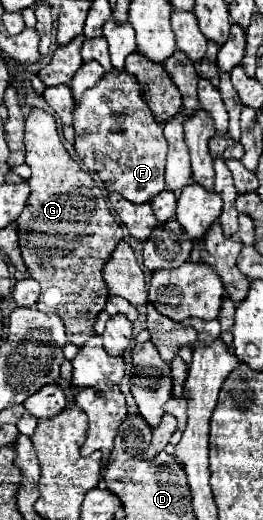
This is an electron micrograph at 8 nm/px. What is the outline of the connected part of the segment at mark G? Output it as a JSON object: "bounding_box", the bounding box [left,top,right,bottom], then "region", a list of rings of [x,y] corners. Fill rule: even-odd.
{"bounding_box":[18,107,124,347],"region":[[[32,107],[26,117],[24,131],[26,145],[26,165],[32,169],[32,177],[28,179],[30,197],[28,203],[18,217],[18,237],[22,259],[30,271],[30,275],[42,285],[42,299],[38,299],[36,309],[44,313],[56,313],[62,317],[66,325],[68,341],[76,347],[82,347],[94,335],[94,319],[104,309],[108,299],[108,289],[102,279],[102,267],[110,259],[110,253],[124,239],[124,229],[116,221],[114,213],[108,209],[106,197],[98,181],[92,179],[72,157],[66,153],[66,147],[58,135],[56,119],[38,107]]]}

